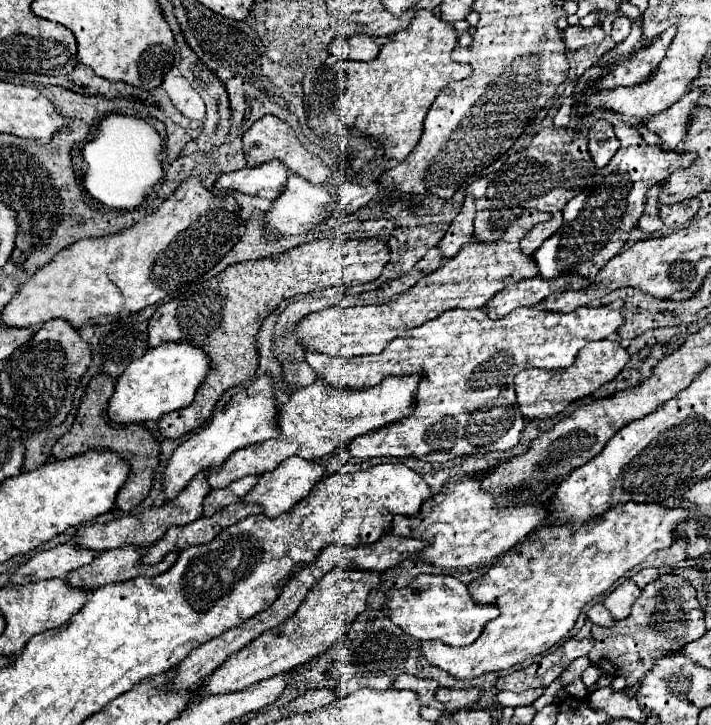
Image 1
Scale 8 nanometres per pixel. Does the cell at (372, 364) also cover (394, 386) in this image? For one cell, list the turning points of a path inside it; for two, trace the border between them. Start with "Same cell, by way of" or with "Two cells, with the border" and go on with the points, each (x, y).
Two cells, with the border (357, 388), (367, 389), (370, 387), (375, 387), (378, 383), (381, 383), (385, 378), (391, 376), (406, 376), (413, 375), (416, 373), (419, 374)

